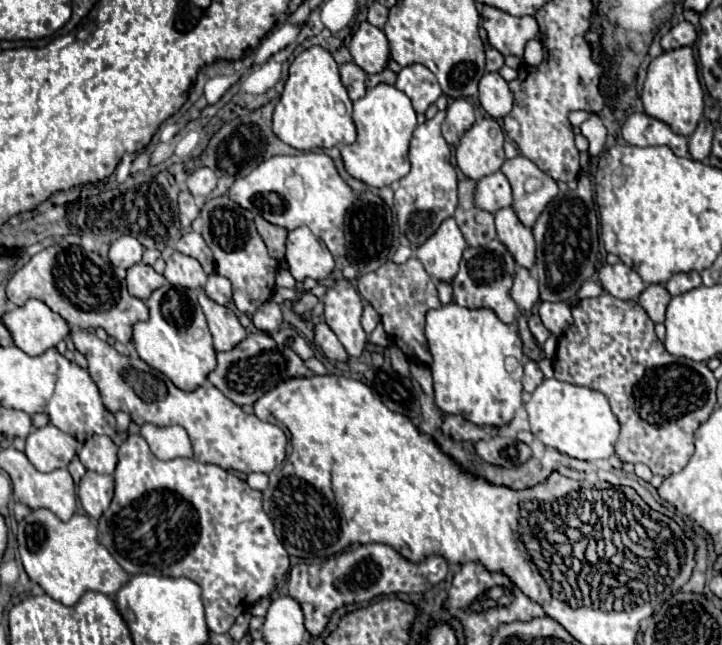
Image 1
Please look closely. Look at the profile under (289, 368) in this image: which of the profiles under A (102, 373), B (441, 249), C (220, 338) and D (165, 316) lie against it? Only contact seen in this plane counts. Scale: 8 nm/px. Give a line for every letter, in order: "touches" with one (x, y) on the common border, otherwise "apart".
A: touches (224, 394)
B: apart
C: touches (235, 345)
D: touches (215, 367)

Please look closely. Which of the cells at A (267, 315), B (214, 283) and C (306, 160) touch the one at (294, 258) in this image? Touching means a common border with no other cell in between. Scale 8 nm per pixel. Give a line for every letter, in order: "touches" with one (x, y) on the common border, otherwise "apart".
A: apart
B: apart
C: touches (318, 237)

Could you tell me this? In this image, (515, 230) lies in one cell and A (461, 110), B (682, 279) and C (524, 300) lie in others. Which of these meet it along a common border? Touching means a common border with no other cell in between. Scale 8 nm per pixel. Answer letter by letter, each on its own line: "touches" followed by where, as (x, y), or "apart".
A: apart
B: apart
C: touches (524, 267)

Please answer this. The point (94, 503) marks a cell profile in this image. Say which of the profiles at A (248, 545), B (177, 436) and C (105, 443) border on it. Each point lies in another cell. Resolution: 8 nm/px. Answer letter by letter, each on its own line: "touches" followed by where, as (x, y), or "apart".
A: touches (112, 497)
B: apart
C: touches (100, 472)

